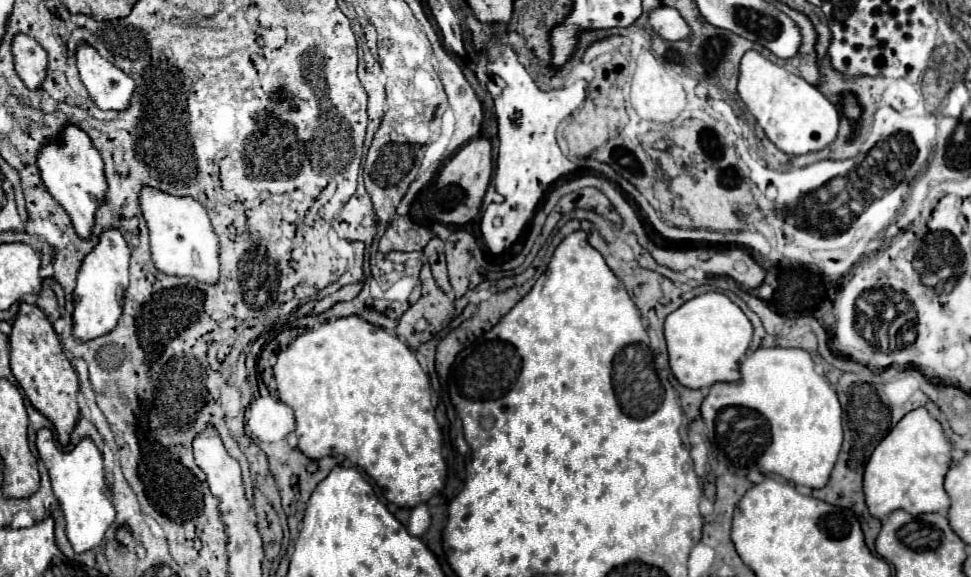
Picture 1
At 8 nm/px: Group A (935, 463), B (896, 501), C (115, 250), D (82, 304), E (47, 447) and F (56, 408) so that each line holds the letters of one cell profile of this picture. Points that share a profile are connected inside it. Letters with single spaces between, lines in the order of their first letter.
A B
C D
E
F

